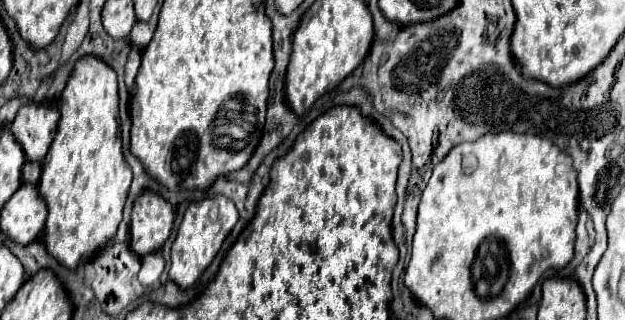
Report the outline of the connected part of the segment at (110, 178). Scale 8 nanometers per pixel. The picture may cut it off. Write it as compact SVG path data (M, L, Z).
M84 57L76 61L74 71L60 95L58 133L42 161L42 177L38 183L40 195L48 205L48 219L44 229L44 245L60 265L74 269L80 259L90 257L96 249L108 243L122 221L122 209L132 181L132 171L122 155L122 141L118 131L118 87L116 71L100 57Z

